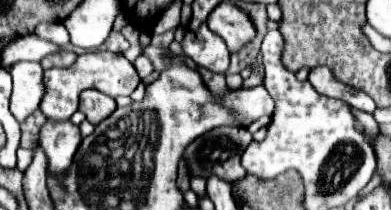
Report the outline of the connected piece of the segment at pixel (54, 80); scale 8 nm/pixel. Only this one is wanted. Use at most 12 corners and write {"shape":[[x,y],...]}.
{"shape":[[90,51],[44,71],[40,111],[68,121],[84,89],[132,95],[140,75],[120,53]]}

